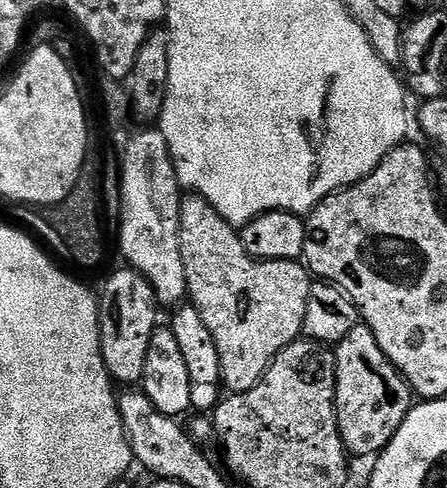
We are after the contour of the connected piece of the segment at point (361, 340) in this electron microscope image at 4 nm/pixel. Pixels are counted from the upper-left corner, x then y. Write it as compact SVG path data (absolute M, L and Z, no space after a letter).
M366 326L349 330L342 342L334 345L335 353L335 414L337 426L344 448L352 457L371 456L383 451L387 443L397 434L401 422L413 407L413 393L407 381L395 367L391 359L377 346L377 338Z

